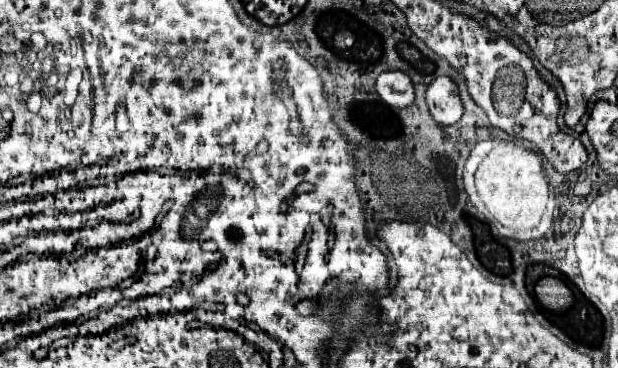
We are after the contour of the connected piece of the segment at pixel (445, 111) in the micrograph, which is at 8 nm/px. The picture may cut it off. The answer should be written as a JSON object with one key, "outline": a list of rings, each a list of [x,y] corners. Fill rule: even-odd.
{"outline":[[[438,76],[426,88],[426,104],[430,108],[432,118],[438,124],[454,124],[462,118],[462,104],[458,98],[458,90],[448,76]]]}

